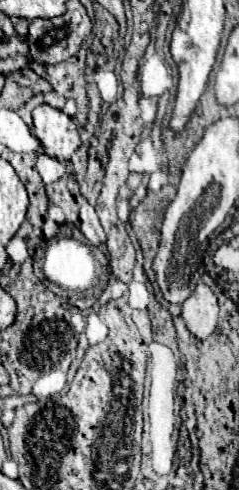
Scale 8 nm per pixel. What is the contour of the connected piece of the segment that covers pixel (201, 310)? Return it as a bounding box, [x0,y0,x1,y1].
[181,284,217,340]

